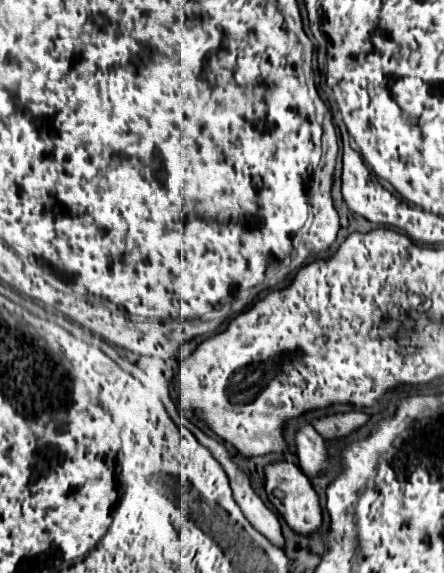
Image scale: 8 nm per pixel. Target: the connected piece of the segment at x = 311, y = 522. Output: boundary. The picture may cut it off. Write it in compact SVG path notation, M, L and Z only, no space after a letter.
M276 462L266 468L266 492L268 500L272 506L280 512L280 516L286 520L286 524L302 534L302 536L314 536L318 534L322 526L322 510L320 510L320 500L318 494L314 492L310 480L302 474L302 470L294 464L288 462Z

